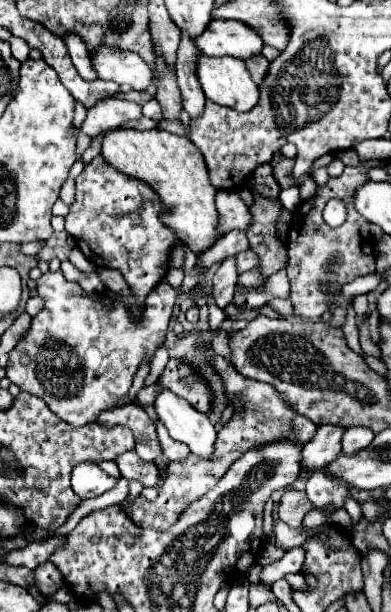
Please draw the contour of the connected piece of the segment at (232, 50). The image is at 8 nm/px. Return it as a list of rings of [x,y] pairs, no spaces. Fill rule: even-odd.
[[[211,20],[195,42],[207,56],[233,56],[239,60],[259,56],[265,46],[253,28],[247,28],[247,24],[237,20]]]

